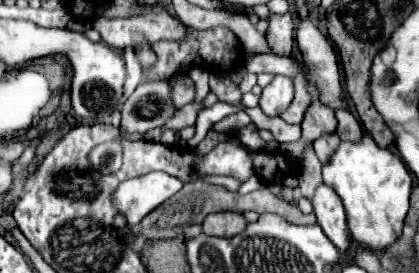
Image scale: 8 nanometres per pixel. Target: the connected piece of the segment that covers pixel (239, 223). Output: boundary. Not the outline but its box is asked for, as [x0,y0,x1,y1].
[202,212,246,238]

